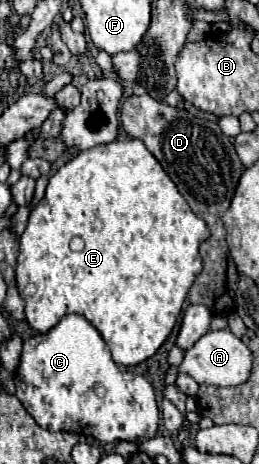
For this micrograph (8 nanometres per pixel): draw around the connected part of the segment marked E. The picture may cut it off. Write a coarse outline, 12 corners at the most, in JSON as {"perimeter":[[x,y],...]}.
{"perimeter":[[140,139],[80,151],[20,237],[26,321],[152,357],[210,237]]}

